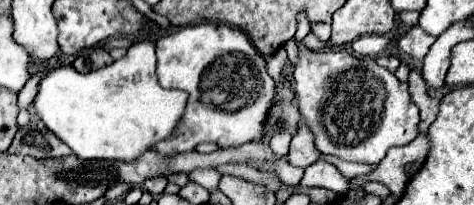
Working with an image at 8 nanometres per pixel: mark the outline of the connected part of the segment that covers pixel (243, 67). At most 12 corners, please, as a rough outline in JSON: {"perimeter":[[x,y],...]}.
{"perimeter":[[188,24],[156,40],[160,86],[188,92],[154,148],[264,134],[274,80],[242,30]]}

